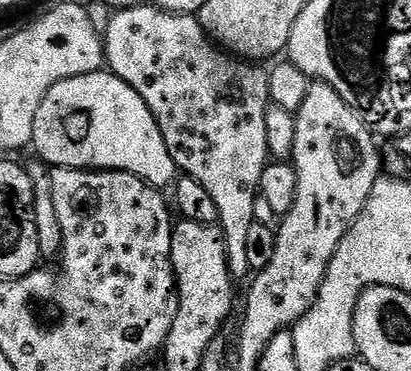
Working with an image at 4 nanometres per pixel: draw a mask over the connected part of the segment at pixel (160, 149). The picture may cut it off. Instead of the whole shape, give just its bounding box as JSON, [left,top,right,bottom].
[31,69,178,189]

